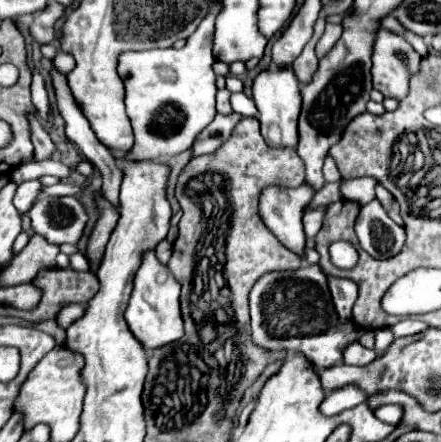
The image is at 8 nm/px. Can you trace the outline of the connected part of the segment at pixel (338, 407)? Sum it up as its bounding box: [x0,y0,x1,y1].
[320,388,364,416]

